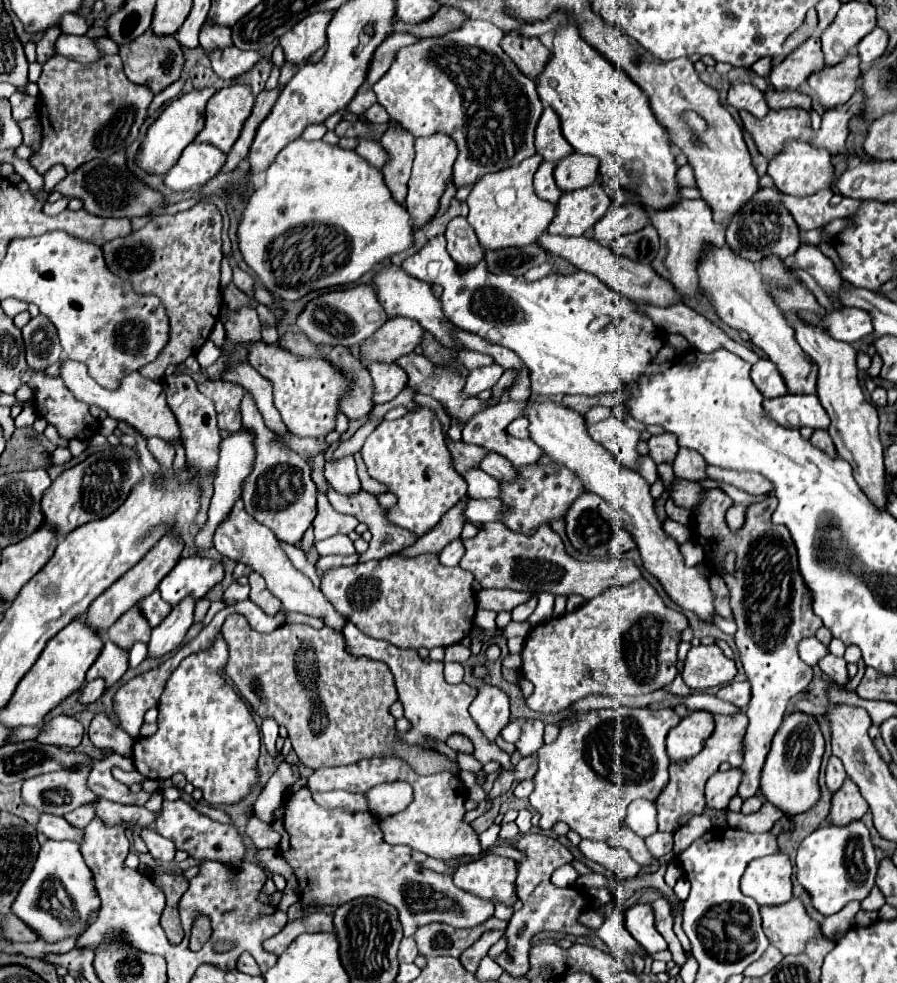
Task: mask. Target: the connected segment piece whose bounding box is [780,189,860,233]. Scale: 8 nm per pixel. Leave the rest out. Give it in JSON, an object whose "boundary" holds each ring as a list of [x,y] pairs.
{"boundary":[[[822,189],[818,193],[814,193],[812,197],[790,197],[790,195],[782,195],[785,207],[794,217],[794,221],[798,223],[800,231],[810,231],[810,229],[818,229],[822,225],[826,225],[828,221],[836,219],[836,217],[848,217],[848,213],[854,213],[860,205],[860,201],[854,199],[842,199],[840,205],[830,207],[830,189]]]}

